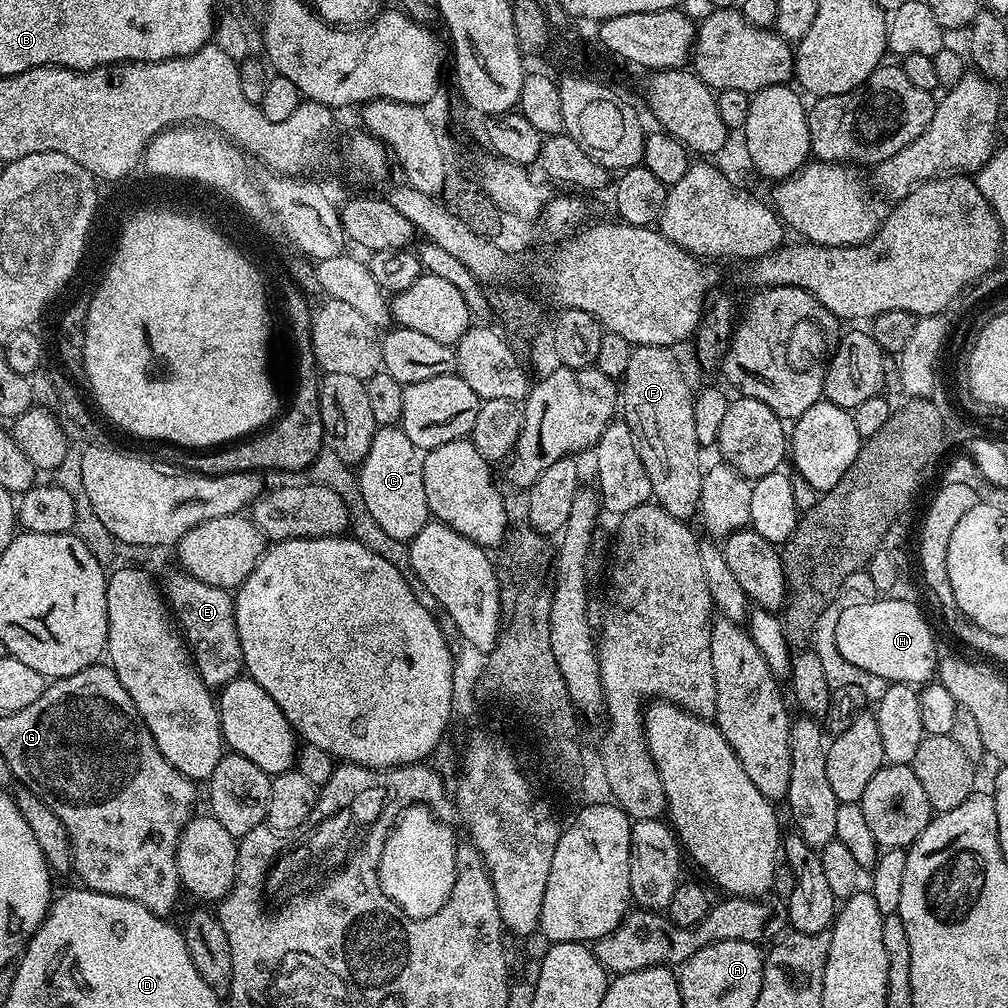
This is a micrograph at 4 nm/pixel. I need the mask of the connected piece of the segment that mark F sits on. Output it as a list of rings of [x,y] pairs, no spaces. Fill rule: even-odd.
[[[633,347],[630,363],[626,365],[626,374],[622,378],[622,419],[628,423],[636,439],[638,454],[642,458],[642,466],[646,466],[655,503],[662,505],[668,514],[687,521],[699,511],[704,468],[700,466],[702,449],[694,434],[694,388],[688,385],[679,362],[672,354],[672,348]]]

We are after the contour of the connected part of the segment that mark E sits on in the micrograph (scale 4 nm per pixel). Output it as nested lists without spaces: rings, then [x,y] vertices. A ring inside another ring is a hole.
[[[169,571],[168,581],[162,584],[167,606],[176,624],[183,629],[182,635],[187,641],[192,661],[200,671],[204,685],[213,690],[225,688],[230,681],[241,675],[244,667],[242,642],[238,642],[236,629],[236,605],[233,593],[227,588],[198,582],[198,578],[194,578],[189,572],[175,571]]]

